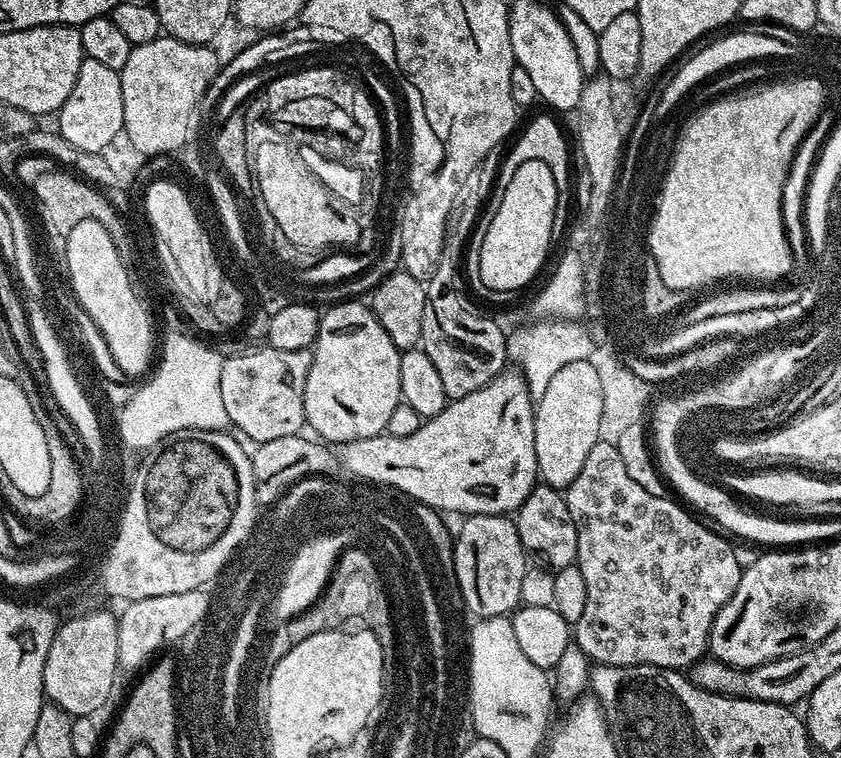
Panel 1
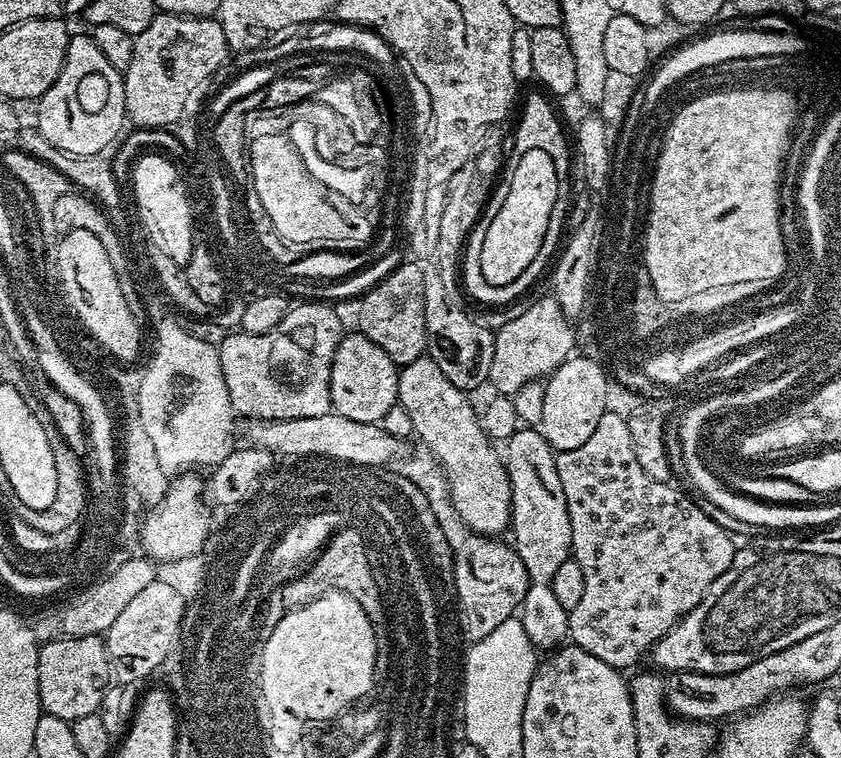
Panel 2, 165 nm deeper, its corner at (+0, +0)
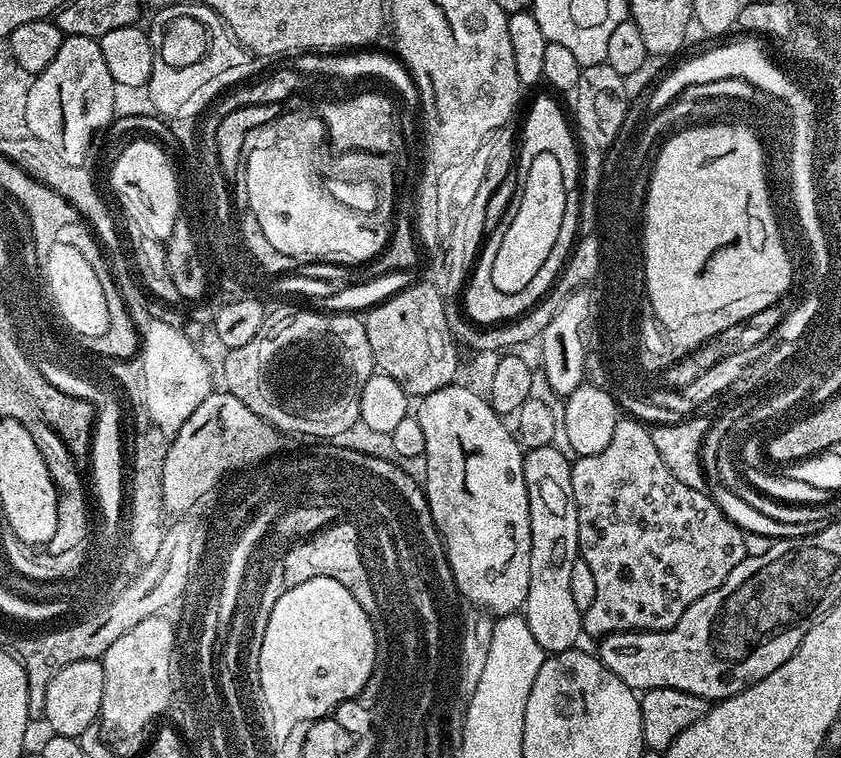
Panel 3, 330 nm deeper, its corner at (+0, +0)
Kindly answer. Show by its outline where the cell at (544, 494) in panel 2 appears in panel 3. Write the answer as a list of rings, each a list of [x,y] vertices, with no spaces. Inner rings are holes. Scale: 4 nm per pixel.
[[[556,446],[527,449],[524,452],[524,481],[528,491],[530,514],[530,586],[522,612],[528,621],[530,634],[534,634],[538,646],[542,646],[545,653],[569,652],[581,643],[579,640],[582,640],[582,614],[578,606],[574,606],[574,598],[570,591],[570,574],[574,571],[574,562],[578,558],[580,539],[569,457],[564,457]]]

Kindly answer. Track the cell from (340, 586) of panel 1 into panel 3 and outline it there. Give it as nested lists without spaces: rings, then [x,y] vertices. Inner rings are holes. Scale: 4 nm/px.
[[[335,522],[319,532],[292,544],[285,556],[283,567],[286,588],[302,586],[302,582],[310,582],[310,578],[334,578],[362,606],[365,616],[375,617],[379,613],[378,603],[375,602],[371,589],[370,578],[367,577],[366,567],[362,562],[359,550],[359,536],[355,527],[347,522]]]

